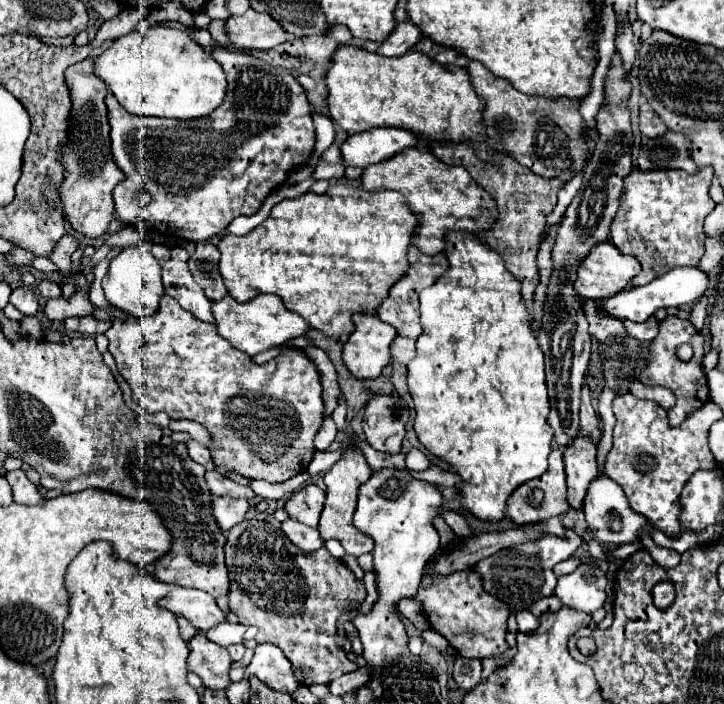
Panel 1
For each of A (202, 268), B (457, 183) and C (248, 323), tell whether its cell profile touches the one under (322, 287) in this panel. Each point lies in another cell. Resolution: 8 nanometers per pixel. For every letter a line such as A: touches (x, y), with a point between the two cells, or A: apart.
A: touches (219, 271)
B: touches (406, 203)
C: touches (278, 297)

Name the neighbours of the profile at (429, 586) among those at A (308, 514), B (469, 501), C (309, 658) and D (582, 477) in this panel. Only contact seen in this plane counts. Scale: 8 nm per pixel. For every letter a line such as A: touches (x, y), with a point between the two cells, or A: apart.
A: apart
B: apart
C: apart
D: apart

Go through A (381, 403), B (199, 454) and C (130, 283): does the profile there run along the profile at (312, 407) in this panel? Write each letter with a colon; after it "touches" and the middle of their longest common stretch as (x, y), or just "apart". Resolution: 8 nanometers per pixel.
A: apart
B: touches (213, 458)
C: touches (150, 314)

